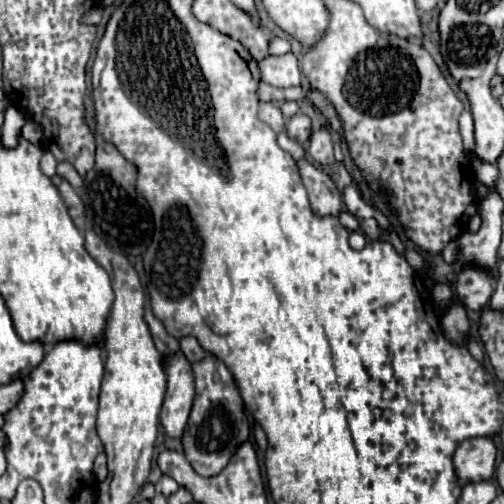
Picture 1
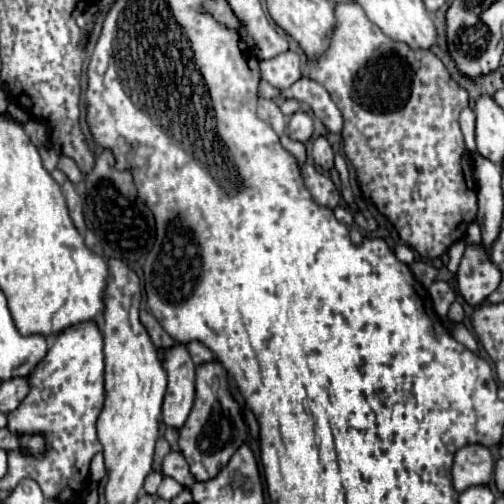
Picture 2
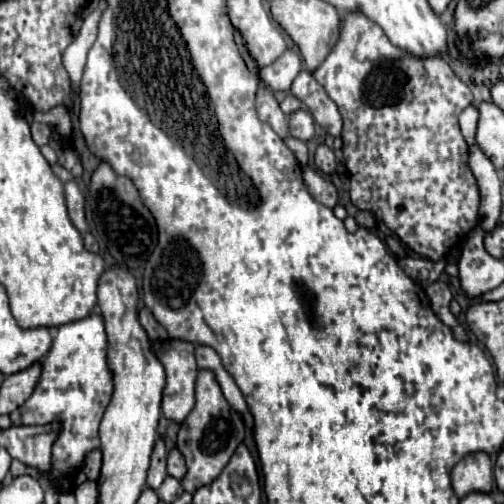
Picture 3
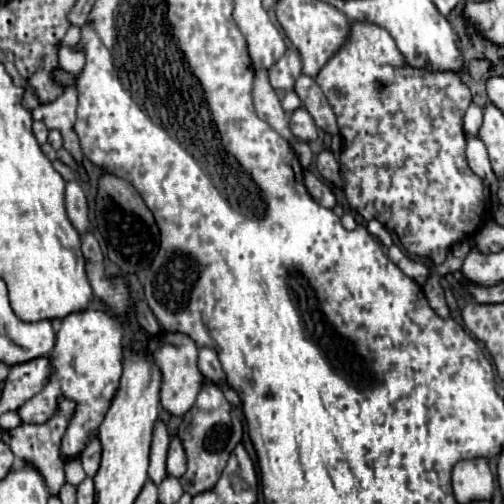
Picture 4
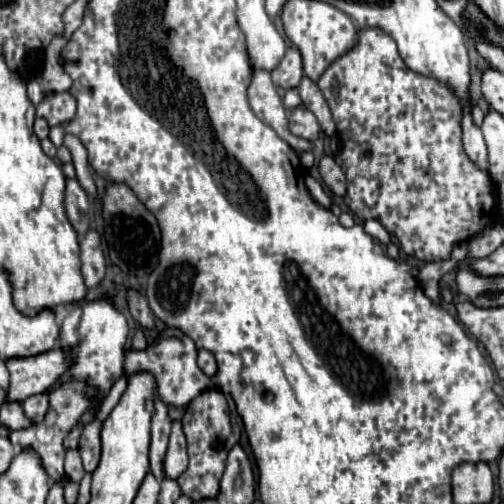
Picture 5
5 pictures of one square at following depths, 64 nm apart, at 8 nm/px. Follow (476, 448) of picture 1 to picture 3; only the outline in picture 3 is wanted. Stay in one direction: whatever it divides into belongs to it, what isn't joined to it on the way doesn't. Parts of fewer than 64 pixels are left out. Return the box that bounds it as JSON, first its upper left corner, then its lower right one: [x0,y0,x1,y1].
[452,452,492,498]

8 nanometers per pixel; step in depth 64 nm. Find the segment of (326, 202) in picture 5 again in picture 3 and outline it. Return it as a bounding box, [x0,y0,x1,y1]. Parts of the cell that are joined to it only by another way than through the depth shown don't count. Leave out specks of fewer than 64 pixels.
[304,168,338,208]

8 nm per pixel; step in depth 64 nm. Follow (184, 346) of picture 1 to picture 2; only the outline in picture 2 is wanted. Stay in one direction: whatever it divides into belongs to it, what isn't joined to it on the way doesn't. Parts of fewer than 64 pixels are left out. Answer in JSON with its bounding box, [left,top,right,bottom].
[186,340,214,364]

